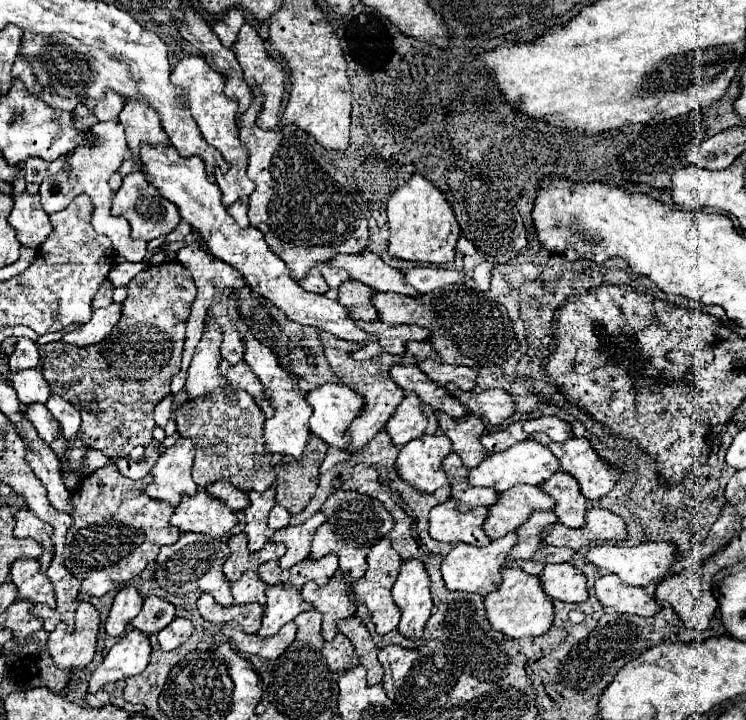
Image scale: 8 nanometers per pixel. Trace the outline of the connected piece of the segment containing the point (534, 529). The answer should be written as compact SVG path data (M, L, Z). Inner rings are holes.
M531 512L529 520L517 528L517 544L515 548L511 548L509 556L515 560L529 560L533 552L543 546L541 530L555 522L557 518L553 512Z

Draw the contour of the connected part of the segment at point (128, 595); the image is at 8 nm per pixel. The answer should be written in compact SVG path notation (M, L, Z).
M123 586L111 606L109 618L105 622L105 630L109 636L121 636L127 624L139 614L143 598L135 586Z

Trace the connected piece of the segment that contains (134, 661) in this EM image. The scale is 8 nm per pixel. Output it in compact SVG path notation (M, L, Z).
M129 630L97 666L89 678L89 692L95 694L107 684L115 684L129 676L141 674L149 664L151 644L149 638L139 630Z

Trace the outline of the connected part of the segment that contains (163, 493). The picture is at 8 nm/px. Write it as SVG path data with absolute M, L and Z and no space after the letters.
M179 438L175 446L167 448L155 462L151 474L153 482L145 488L145 494L153 500L167 502L175 508L183 494L195 494L197 486L191 480L193 444L187 438Z

